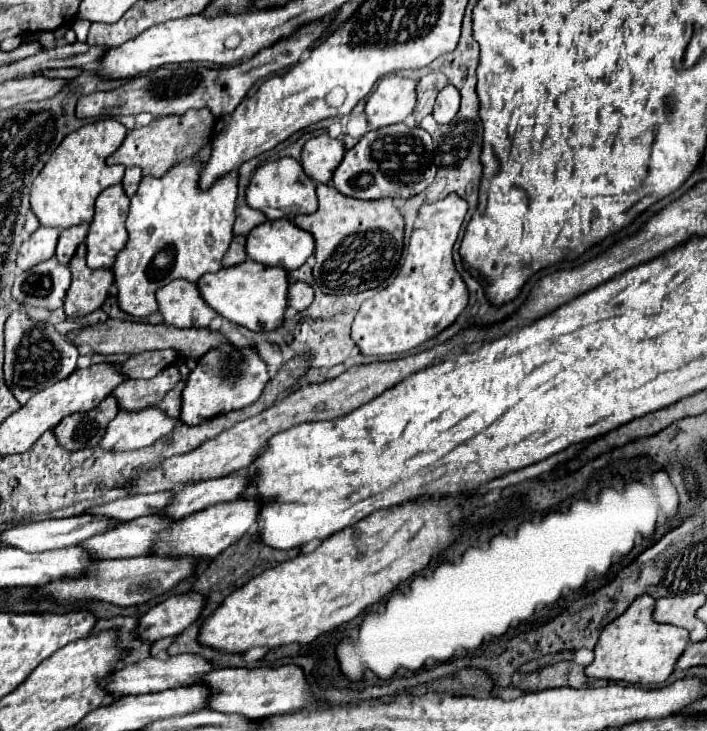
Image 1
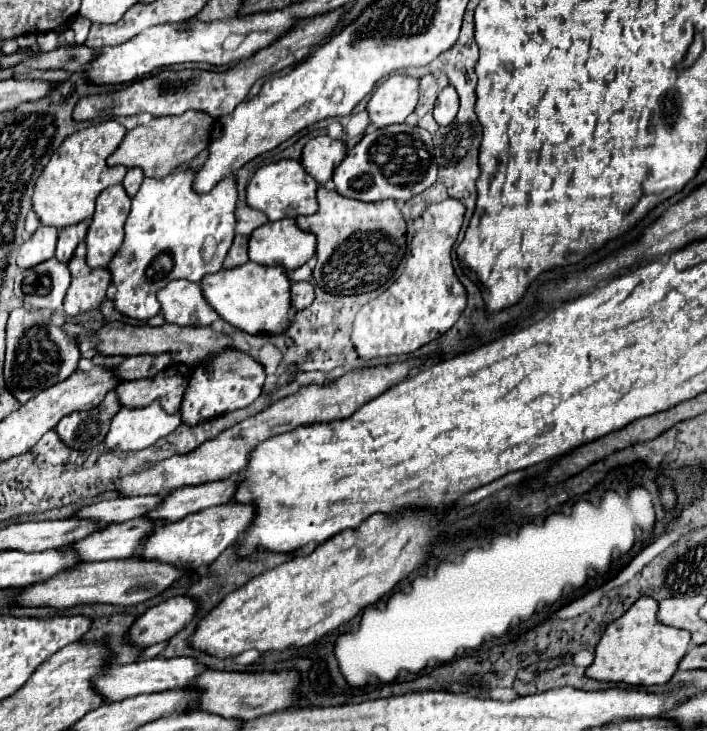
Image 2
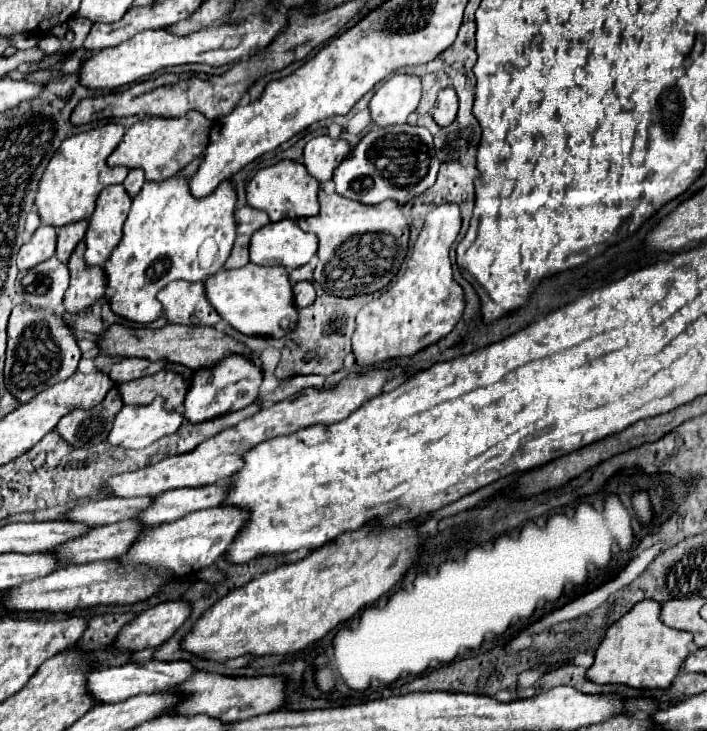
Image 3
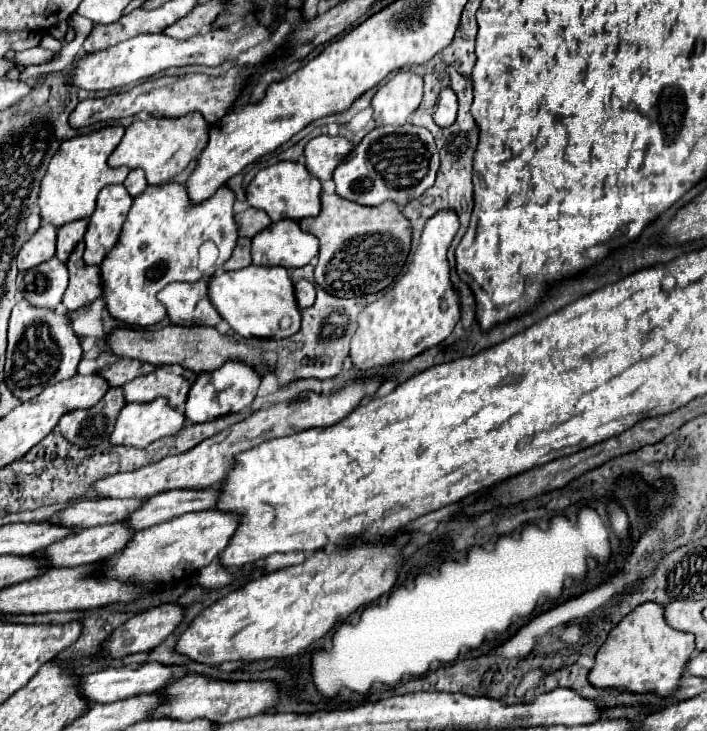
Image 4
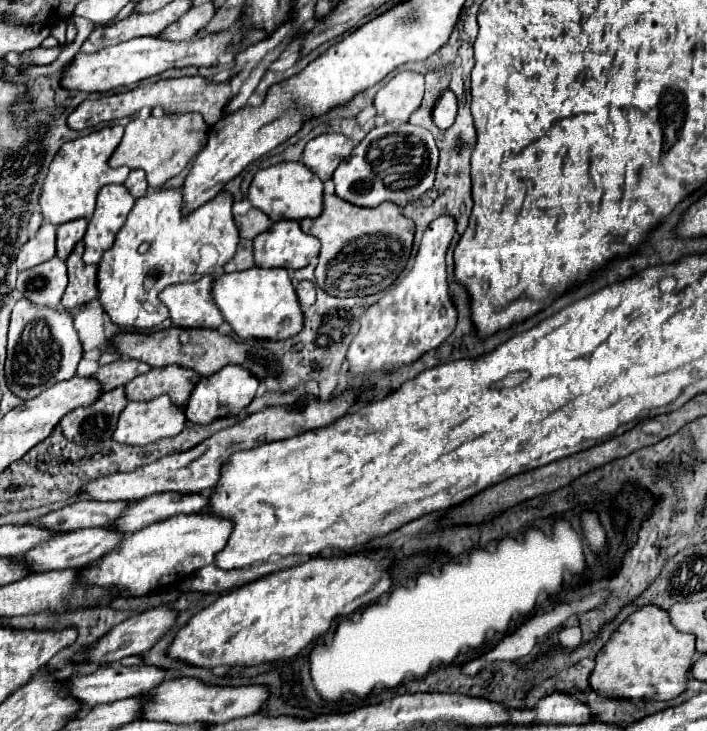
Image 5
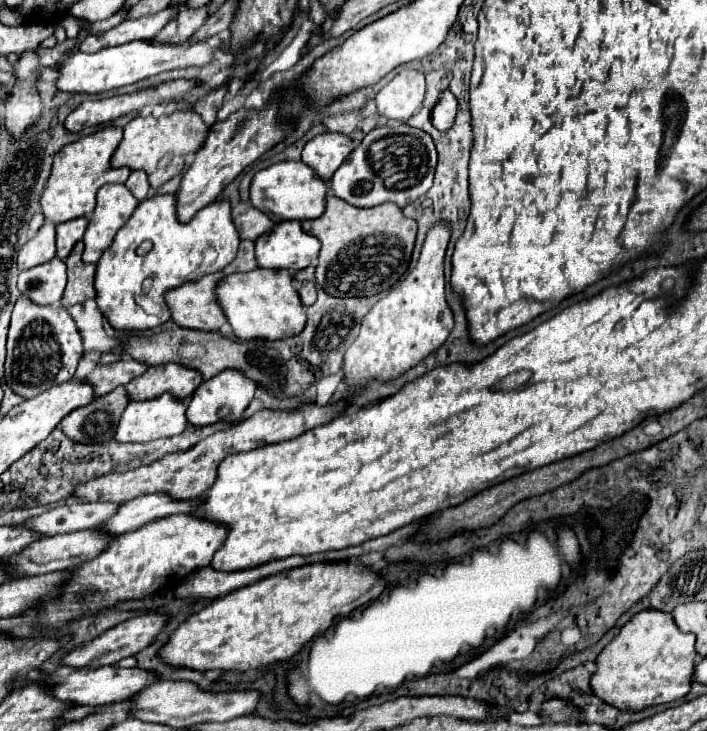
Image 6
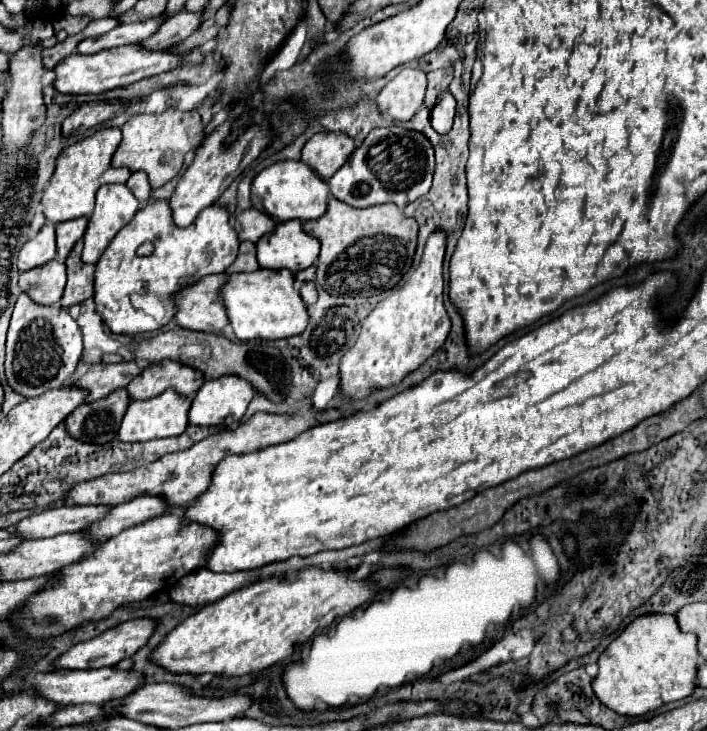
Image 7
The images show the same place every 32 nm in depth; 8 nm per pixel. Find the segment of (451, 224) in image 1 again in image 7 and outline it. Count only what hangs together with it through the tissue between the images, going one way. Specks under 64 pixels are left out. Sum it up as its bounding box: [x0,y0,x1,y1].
[340,230,452,398]

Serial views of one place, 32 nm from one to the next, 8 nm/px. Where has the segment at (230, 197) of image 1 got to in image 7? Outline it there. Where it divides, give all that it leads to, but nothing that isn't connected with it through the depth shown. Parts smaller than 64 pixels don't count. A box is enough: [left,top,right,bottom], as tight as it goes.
[94,200,238,334]

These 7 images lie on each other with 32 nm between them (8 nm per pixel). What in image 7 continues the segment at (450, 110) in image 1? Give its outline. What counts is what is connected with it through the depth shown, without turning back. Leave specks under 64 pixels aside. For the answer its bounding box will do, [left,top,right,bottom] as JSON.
[432,92,456,134]

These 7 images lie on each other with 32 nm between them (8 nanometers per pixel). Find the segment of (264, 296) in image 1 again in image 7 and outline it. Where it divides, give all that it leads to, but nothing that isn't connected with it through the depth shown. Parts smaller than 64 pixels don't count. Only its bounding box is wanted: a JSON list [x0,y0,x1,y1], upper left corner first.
[220,268,308,340]

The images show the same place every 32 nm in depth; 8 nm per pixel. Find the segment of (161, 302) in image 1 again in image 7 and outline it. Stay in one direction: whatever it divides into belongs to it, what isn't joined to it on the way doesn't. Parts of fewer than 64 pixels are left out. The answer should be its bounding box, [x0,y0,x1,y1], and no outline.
[172,272,228,334]

